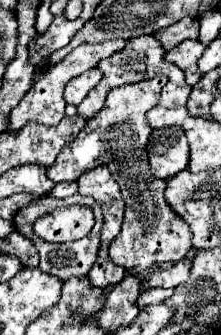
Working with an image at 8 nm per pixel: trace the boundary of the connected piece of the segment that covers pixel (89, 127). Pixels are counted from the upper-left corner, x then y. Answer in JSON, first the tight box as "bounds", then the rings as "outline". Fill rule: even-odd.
{"bounds":[46,75,192,273],"outline":[[[160,75],[134,85],[116,87],[112,93],[108,93],[100,113],[92,121],[86,121],[84,129],[76,135],[76,139],[68,143],[62,149],[62,153],[56,157],[56,161],[46,169],[46,175],[54,183],[58,183],[58,181],[76,181],[82,173],[98,165],[110,167],[110,173],[114,181],[120,185],[122,197],[126,201],[122,231],[110,243],[110,259],[116,265],[126,267],[128,273],[152,271],[154,265],[164,261],[176,263],[184,259],[192,247],[190,243],[192,235],[188,225],[172,211],[172,207],[164,199],[166,181],[152,177],[152,171],[148,169],[146,145],[152,129],[148,129],[144,115],[158,103],[164,85],[166,85],[166,77]],[[126,125],[128,125],[128,137],[124,135]],[[126,145],[128,151],[124,151]]]}

